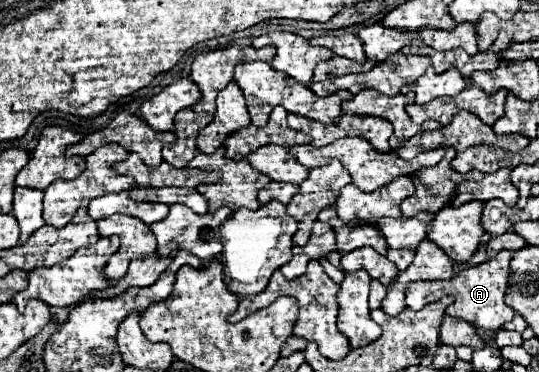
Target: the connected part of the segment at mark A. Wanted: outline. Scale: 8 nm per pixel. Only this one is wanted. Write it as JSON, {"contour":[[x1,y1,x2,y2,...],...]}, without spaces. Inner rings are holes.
{"contour":[[502,250,496,254,496,258,466,268,458,272,448,282,412,282,406,290,406,304,412,310,420,310,426,304,432,304,434,300,440,300,442,296,454,296,454,304,448,308,448,316,460,318,470,322,472,326,480,330,500,330,506,322,514,318,514,310,504,304,504,292,508,288,508,264,510,264,512,252]]}

